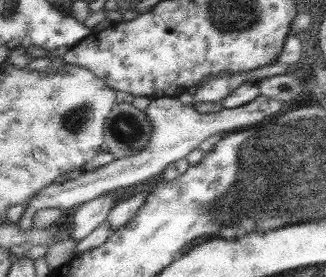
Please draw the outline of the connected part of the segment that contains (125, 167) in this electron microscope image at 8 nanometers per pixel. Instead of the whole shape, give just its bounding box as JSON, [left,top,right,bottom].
[17,95,281,230]

